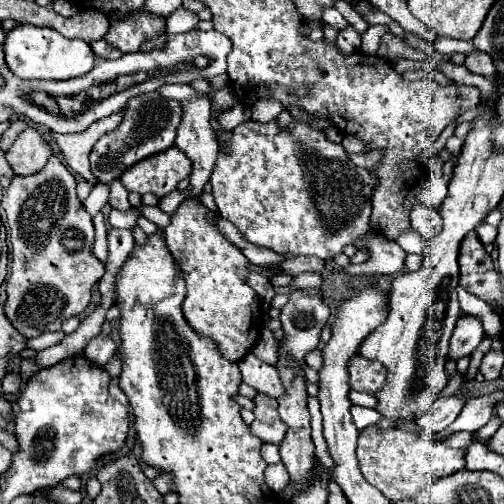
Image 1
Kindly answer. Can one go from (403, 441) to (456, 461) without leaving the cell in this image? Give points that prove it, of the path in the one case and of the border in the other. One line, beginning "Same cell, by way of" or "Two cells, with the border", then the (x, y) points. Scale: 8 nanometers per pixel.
Same cell, by way of (428, 448)

